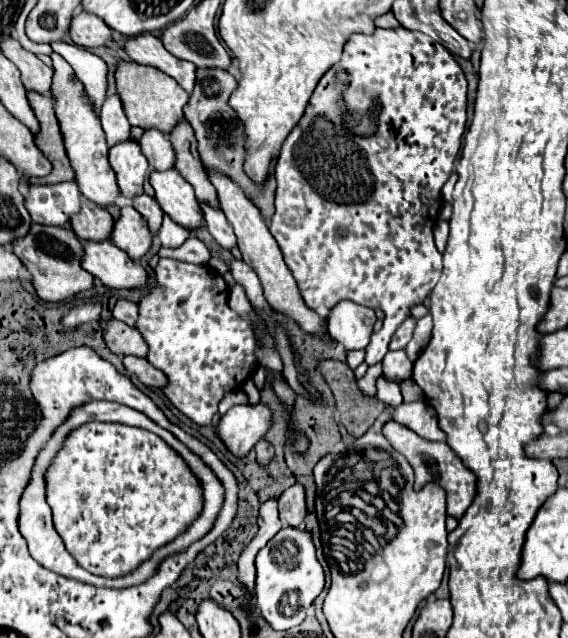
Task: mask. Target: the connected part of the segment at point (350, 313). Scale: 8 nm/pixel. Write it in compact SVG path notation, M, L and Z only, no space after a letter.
M342 301L328 315L330 337L346 349L366 349L374 333L374 323L374 311L354 301Z

